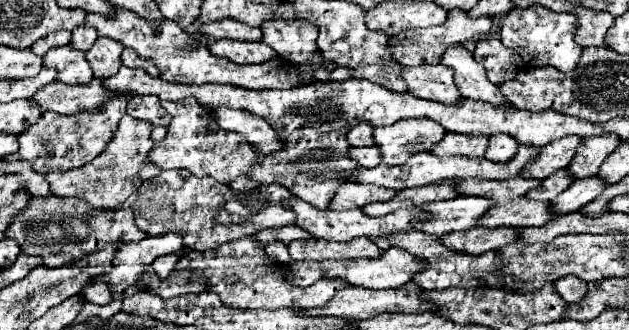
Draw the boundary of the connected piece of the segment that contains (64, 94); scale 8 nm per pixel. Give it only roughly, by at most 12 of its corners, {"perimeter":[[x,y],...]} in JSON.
{"perimeter":[[101,79],[89,85],[51,83],[31,103],[73,115],[117,97]]}

